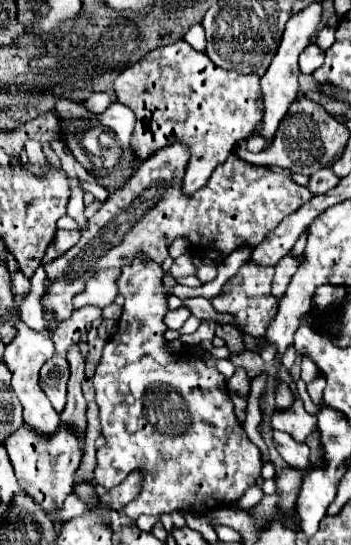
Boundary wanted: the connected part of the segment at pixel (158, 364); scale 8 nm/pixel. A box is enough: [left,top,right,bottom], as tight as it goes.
[93,258,263,520]

